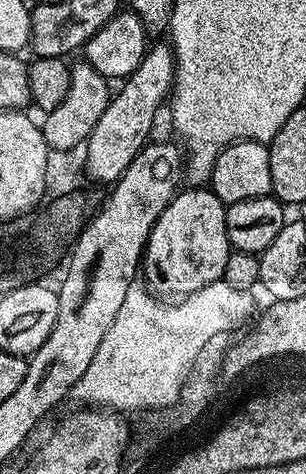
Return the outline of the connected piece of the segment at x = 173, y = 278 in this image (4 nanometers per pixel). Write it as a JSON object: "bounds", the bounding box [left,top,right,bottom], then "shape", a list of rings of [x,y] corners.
{"bounds":[143,189,230,297],"shape":[[[210,189],[188,190],[192,191],[181,190],[172,196],[144,245],[143,282],[157,297],[187,297],[224,278],[230,254],[224,216],[226,204]]]}

